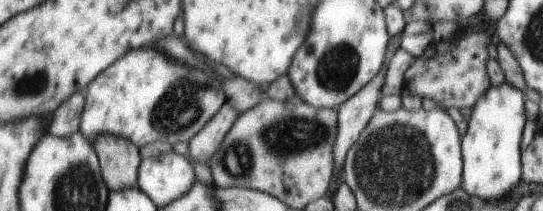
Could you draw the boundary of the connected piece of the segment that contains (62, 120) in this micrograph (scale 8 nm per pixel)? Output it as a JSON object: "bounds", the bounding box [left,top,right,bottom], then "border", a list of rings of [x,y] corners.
{"bounds":[48,92,85,138],"border":[[[75,92],[62,105],[53,110],[48,132],[64,138],[79,130],[81,114],[85,105],[85,92]]]}

